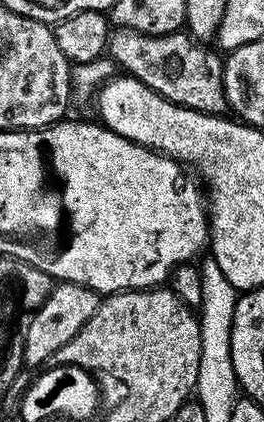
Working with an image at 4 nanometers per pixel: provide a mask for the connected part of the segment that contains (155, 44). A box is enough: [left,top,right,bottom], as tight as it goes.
[108,28,228,114]

